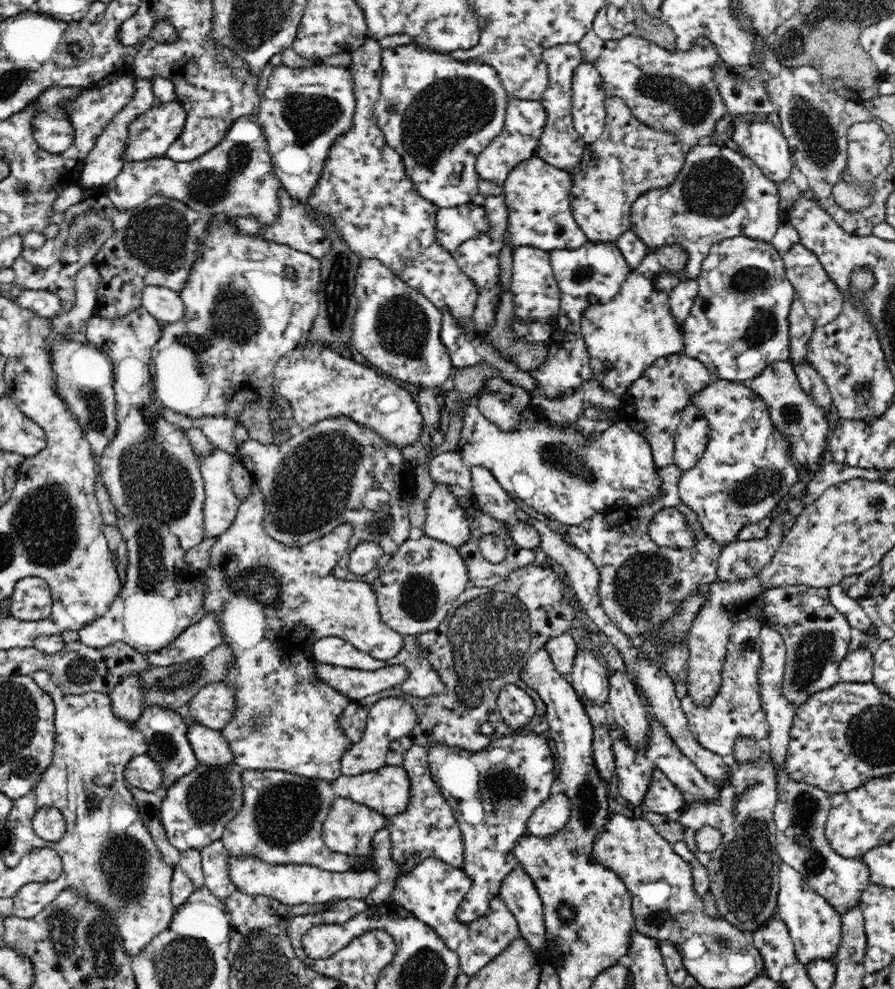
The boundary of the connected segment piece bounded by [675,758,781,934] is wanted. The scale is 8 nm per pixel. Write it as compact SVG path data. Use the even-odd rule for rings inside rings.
M770 758L748 764L734 761L728 762L728 765L732 774L731 783L727 787L719 787L721 800L714 805L701 805L686 796L688 807L682 808L675 818L683 826L686 847L708 871L709 890L702 901L717 902L719 917L752 934L768 927L777 916L781 864L773 820L778 798L777 784ZM702 826L714 827L722 833L721 846L714 852L700 852L696 847L695 834Z

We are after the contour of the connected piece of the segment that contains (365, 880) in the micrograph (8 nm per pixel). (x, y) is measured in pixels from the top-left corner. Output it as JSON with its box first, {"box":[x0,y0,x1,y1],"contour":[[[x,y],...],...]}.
{"box":[228,855,378,906],"contour":[[[230,855],[228,872],[235,887],[240,892],[252,896],[269,896],[286,906],[298,904],[327,904],[338,897],[338,902],[344,899],[365,899],[376,886],[378,875],[368,870],[348,870],[344,872],[328,872],[310,865],[289,864],[284,866],[269,866],[254,859],[240,859]]]}

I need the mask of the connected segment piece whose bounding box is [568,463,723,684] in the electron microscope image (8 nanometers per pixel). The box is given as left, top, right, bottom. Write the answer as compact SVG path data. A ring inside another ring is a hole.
M674 463L660 470L662 491L664 491L664 496L660 500L656 500L652 504L646 504L646 506L634 507L622 504L605 510L588 517L588 520L584 520L582 524L570 526L568 536L570 536L572 544L596 565L600 574L599 597L602 608L610 617L610 620L630 639L633 647L638 652L638 657L649 658L653 662L657 662L659 668L675 683L682 682L682 684L686 684L686 668L688 668L687 660L689 658L687 641L682 639L679 643L674 643L671 647L662 649L658 643L654 643L650 639L650 636L652 636L652 630L656 630L656 626L660 626L666 618L676 614L676 608L679 608L680 602L688 600L692 590L696 590L696 588L708 589L717 580L717 560L723 547L706 536L705 532L701 530L696 512L684 504L679 497L677 482L680 480L682 472L683 470ZM669 508L678 509L684 515L686 524L690 526L692 531L696 532L692 546L688 548L660 547L653 541L654 528Z

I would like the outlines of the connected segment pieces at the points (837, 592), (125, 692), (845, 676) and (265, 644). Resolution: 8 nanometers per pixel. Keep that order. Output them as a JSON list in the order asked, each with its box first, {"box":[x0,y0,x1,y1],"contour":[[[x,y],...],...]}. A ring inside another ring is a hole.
[{"box":[829,584,878,638],"contour":[[[839,584],[829,588],[831,594],[831,603],[843,613],[851,623],[851,628],[858,628],[862,632],[876,631],[876,634],[870,634],[873,638],[878,636],[878,632],[870,617],[866,615],[863,608],[843,590]]]},{"box":[109,673,144,727],"contour":[[[138,673],[124,675],[112,692],[109,692],[112,711],[124,721],[128,721],[132,727],[135,727],[135,722],[143,711],[144,691],[142,691],[140,680],[142,676]]]},{"box":[839,646,873,683],"contour":[[[862,646],[849,652],[839,662],[839,678],[846,682],[865,683],[873,678],[873,650]]]},{"box":[200,488,405,784],"contour":[[[256,488],[252,492],[252,496],[248,496],[246,500],[242,500],[236,513],[235,519],[232,521],[230,528],[216,538],[214,546],[210,548],[210,566],[204,569],[200,576],[203,584],[203,599],[201,600],[201,606],[207,614],[216,615],[217,626],[220,627],[221,638],[228,644],[229,650],[231,650],[232,660],[227,666],[227,672],[225,674],[225,681],[231,684],[235,691],[233,692],[233,712],[225,725],[221,728],[221,735],[228,741],[232,754],[234,755],[235,764],[240,769],[246,770],[269,770],[269,771],[286,771],[291,772],[294,775],[302,776],[304,778],[324,780],[328,784],[335,784],[336,779],[342,775],[340,771],[340,756],[344,756],[344,752],[349,748],[351,743],[348,740],[346,731],[342,725],[340,725],[340,716],[343,716],[344,710],[346,710],[348,704],[352,699],[344,692],[340,692],[334,685],[330,685],[326,680],[323,680],[322,676],[318,673],[318,661],[315,660],[314,644],[317,640],[324,637],[337,636],[338,638],[347,640],[350,644],[353,644],[358,650],[364,651],[368,656],[377,658],[378,660],[388,660],[394,658],[403,648],[405,642],[404,635],[399,632],[393,631],[386,623],[383,622],[380,616],[380,609],[377,606],[376,593],[372,590],[372,585],[366,582],[341,580],[335,576],[334,568],[348,555],[348,538],[349,533],[352,532],[350,526],[338,526],[334,531],[329,532],[322,536],[322,538],[313,540],[304,546],[298,547],[286,547],[285,544],[278,543],[272,537],[268,536],[263,525],[264,518],[264,495],[260,494],[260,489]],[[262,568],[263,570],[269,570],[273,574],[273,578],[278,582],[278,604],[272,608],[264,606],[261,602],[256,602],[253,594],[247,594],[243,590],[237,590],[237,588],[231,588],[231,582],[234,582],[236,578],[248,574],[251,570]]]}]

